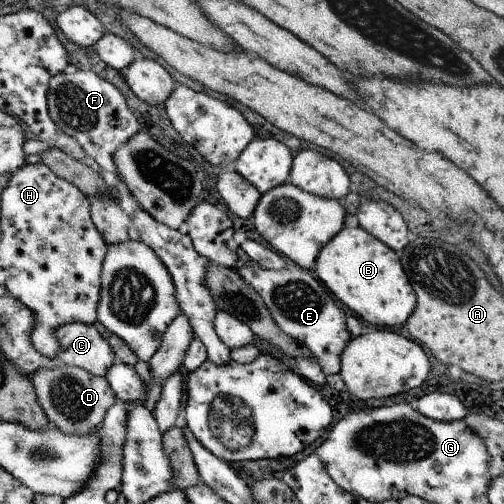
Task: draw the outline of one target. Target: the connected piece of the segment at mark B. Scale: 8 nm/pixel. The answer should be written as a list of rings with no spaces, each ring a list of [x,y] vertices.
[[[344,227],[322,248],[314,270],[327,292],[366,322],[370,329],[394,328],[410,318],[417,303],[399,255],[362,227]]]

